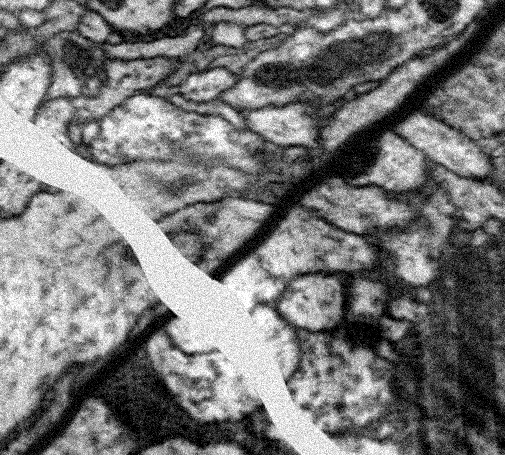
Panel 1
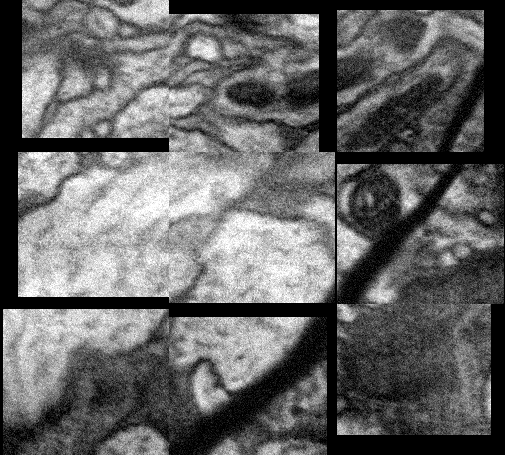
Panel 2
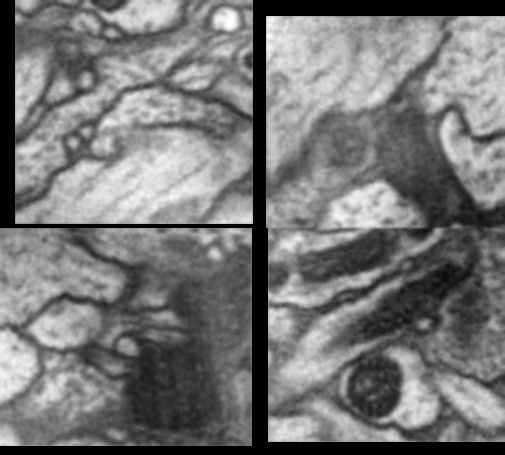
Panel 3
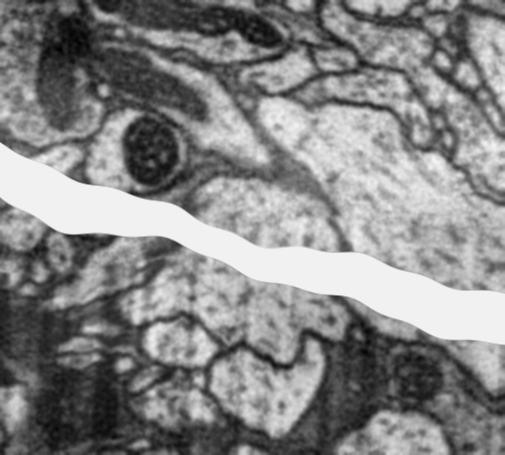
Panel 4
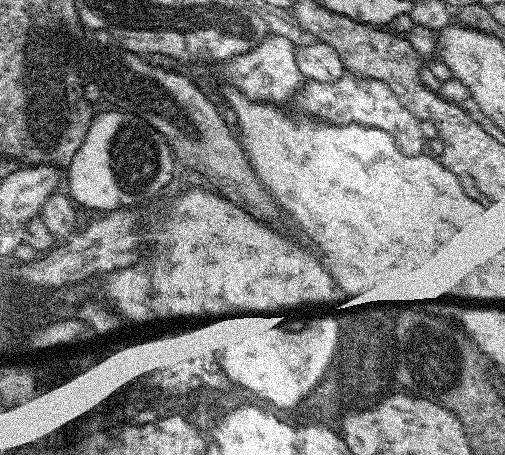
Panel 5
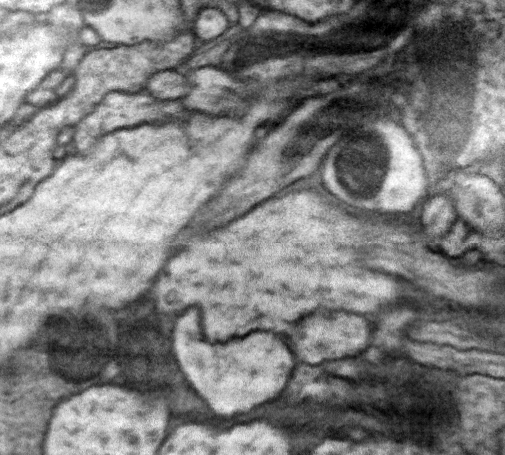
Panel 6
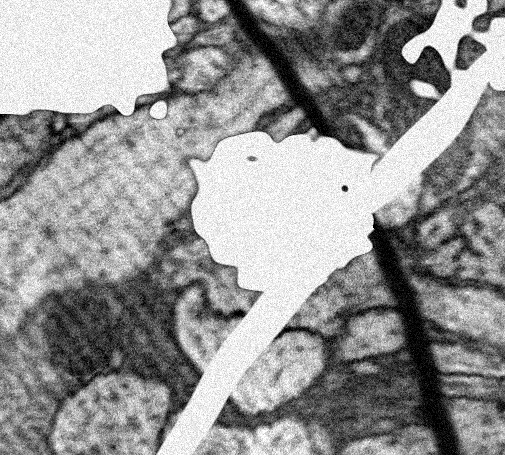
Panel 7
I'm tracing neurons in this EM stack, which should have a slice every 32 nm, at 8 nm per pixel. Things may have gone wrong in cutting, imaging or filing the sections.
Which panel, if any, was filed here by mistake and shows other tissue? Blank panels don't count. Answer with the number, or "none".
none

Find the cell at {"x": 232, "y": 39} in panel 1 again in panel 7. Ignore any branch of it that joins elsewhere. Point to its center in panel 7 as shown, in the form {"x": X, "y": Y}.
{"x": 214, "y": 6}

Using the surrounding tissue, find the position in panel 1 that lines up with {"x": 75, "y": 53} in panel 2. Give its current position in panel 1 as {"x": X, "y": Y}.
{"x": 67, "y": 52}

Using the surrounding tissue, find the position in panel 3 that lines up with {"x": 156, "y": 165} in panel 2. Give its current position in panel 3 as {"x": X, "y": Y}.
{"x": 141, "y": 157}

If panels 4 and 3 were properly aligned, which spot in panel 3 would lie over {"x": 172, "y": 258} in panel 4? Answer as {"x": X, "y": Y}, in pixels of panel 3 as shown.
{"x": 75, "y": 236}

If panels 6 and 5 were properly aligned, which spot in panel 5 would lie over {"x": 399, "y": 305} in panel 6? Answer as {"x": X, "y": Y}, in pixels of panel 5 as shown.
{"x": 97, "y": 305}

